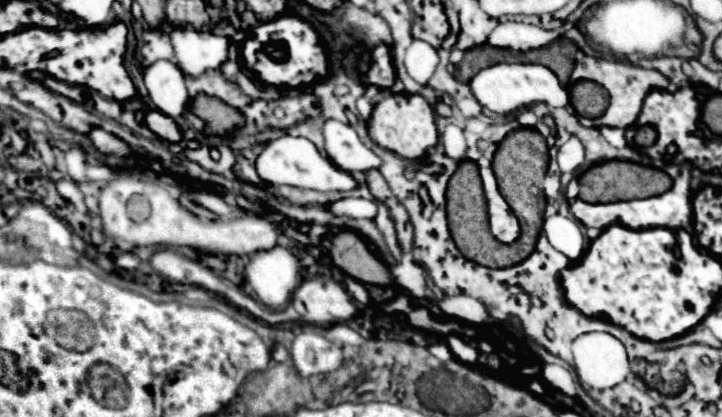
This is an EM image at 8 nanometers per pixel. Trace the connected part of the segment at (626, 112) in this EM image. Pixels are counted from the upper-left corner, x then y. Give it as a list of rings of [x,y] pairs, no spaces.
[[[581,56],[577,60],[573,76],[571,76],[571,82],[577,82],[577,80],[593,80],[593,82],[601,84],[603,88],[607,88],[607,92],[611,96],[609,110],[605,110],[603,116],[593,118],[593,120],[581,120],[583,126],[597,126],[597,128],[599,126],[629,128],[637,120],[637,116],[641,112],[643,98],[655,88],[665,90],[669,86],[669,80],[657,70],[647,70],[647,68],[639,68],[639,66],[633,66],[628,62],[617,62],[617,60],[608,60],[595,56]]]

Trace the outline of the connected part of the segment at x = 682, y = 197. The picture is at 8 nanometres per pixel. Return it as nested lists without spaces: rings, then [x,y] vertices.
[[[669,164],[665,166],[665,172],[673,178],[673,188],[667,190],[661,196],[645,198],[645,200],[629,200],[629,202],[611,202],[611,204],[589,204],[583,200],[571,200],[571,212],[575,214],[577,220],[581,220],[585,226],[593,228],[607,228],[611,224],[621,224],[627,228],[691,228],[693,224],[693,206],[691,206],[691,166],[685,164]]]

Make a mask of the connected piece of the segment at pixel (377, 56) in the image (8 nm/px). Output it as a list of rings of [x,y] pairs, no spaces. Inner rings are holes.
[[[381,44],[373,50],[374,65],[371,70],[360,76],[364,85],[379,86],[379,88],[391,88],[395,84],[395,68],[391,60],[389,46]]]

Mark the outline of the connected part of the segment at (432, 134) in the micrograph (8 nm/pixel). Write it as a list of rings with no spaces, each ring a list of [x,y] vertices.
[[[387,94],[375,108],[371,118],[367,120],[369,136],[379,146],[393,150],[403,158],[417,160],[427,154],[429,148],[437,144],[437,128],[435,128],[435,112],[431,104],[419,94]]]

